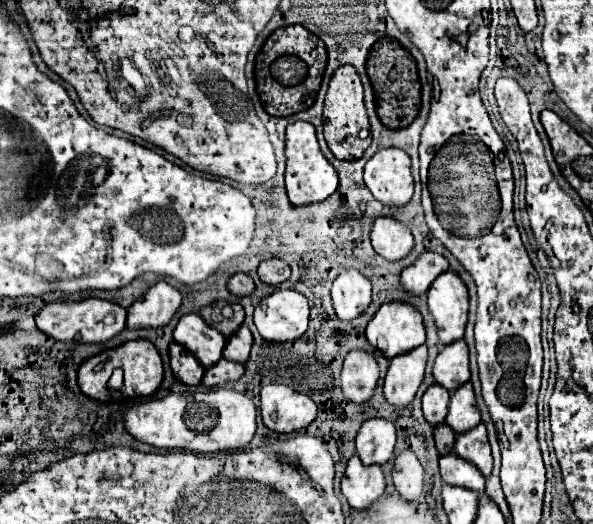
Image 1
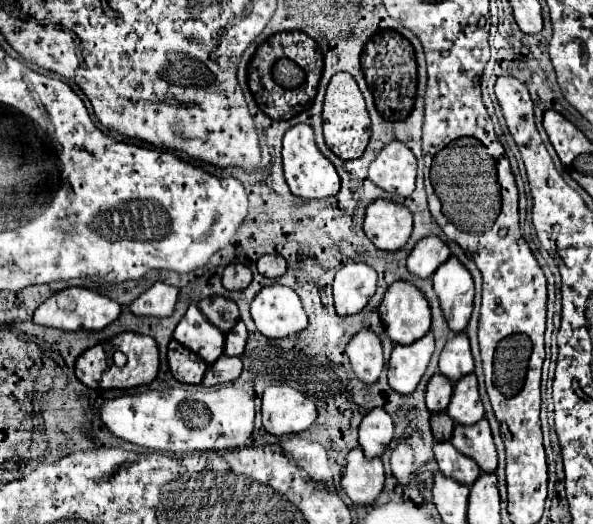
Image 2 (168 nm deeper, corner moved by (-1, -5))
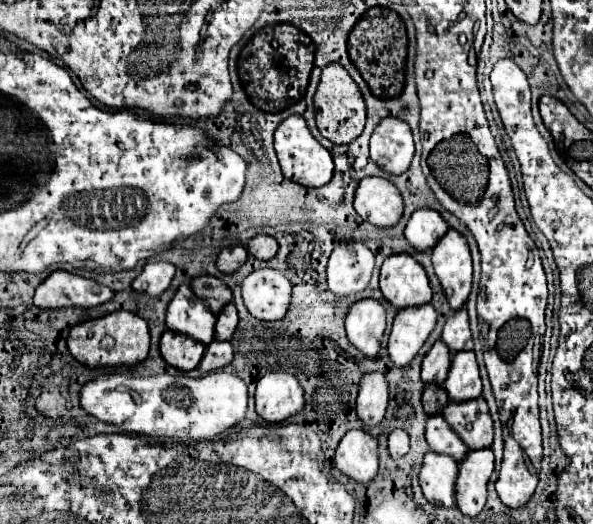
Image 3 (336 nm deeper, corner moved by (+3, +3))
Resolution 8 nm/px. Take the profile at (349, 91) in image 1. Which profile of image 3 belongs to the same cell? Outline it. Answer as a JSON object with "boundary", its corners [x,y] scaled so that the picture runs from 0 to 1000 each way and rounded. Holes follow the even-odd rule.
{"boundary":[[[555,120],[545,132],[528,197],[531,197],[535,246],[541,250],[541,258],[548,265],[555,265],[558,273],[568,273],[568,277],[582,277],[609,258],[609,250],[616,242],[616,193],[612,193],[612,181],[605,174],[602,158],[592,151],[592,143],[572,120]]]}

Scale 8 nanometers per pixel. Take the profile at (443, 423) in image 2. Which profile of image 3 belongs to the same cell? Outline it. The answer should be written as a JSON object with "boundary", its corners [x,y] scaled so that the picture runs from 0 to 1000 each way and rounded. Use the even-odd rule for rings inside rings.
{"boundary":[[[717,735],[710,765],[713,765],[717,784],[723,792],[730,792],[730,788],[744,788],[744,781],[757,769],[757,758],[754,758],[747,735]]]}

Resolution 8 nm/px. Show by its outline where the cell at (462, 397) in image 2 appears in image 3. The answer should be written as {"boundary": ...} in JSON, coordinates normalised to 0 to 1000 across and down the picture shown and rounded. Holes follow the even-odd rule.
{"boundary":[[[774,670],[764,677],[761,704],[747,735],[761,765],[791,765],[811,754],[808,697],[798,670]]]}

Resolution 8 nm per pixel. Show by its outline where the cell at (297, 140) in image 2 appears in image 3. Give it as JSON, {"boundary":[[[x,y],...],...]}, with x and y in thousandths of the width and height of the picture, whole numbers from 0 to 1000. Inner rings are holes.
{"boundary":[[[487,219],[464,246],[464,288],[474,311],[474,326],[484,342],[514,353],[514,357],[541,357],[562,338],[562,303],[558,292],[524,258],[518,235],[508,219]]]}

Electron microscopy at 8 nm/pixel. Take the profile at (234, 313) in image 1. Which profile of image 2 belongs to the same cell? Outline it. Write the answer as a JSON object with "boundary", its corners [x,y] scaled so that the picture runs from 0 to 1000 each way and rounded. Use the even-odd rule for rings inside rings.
{"boundary":[[[349,567],[336,578],[336,590],[352,609],[352,616],[359,616],[376,635],[386,635],[403,613],[400,582],[379,567]]]}

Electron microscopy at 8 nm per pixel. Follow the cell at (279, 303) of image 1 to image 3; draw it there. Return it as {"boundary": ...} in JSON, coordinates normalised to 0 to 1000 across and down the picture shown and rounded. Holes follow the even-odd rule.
{"boundary":[[[433,513],[406,540],[410,578],[420,597],[444,613],[467,613],[484,597],[491,540],[467,513]]]}

